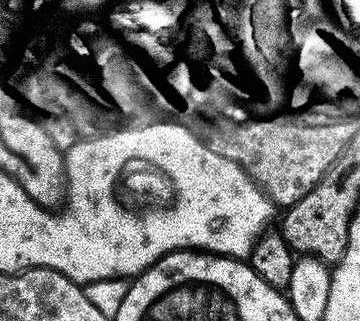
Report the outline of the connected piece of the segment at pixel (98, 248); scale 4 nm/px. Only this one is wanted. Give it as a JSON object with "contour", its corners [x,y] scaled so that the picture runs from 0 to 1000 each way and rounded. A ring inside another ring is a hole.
{"contour":[[[411,377],[403,389],[356,383],[347,402],[322,402],[292,427],[244,421],[211,436],[175,480],[183,555],[178,664],[147,670],[133,657],[111,657],[97,667],[94,685],[111,701],[92,713],[89,704],[69,710],[67,720],[67,751],[81,760],[78,776],[89,785],[75,822],[89,832],[131,829],[133,798],[147,788],[156,798],[150,826],[164,847],[214,888],[244,894],[253,875],[311,875],[319,863],[375,869],[431,813],[447,813],[464,788],[564,782],[614,801],[689,807],[711,754],[736,723],[733,698],[756,676],[758,629],[733,611],[733,592],[700,561],[681,517],[608,489],[578,464],[519,386],[492,377]],[[372,502],[397,502],[403,514],[447,526],[467,545],[486,589],[500,589],[500,639],[489,639],[472,664],[406,670],[397,685],[347,673],[319,620],[317,564],[333,551],[347,517]]]}

